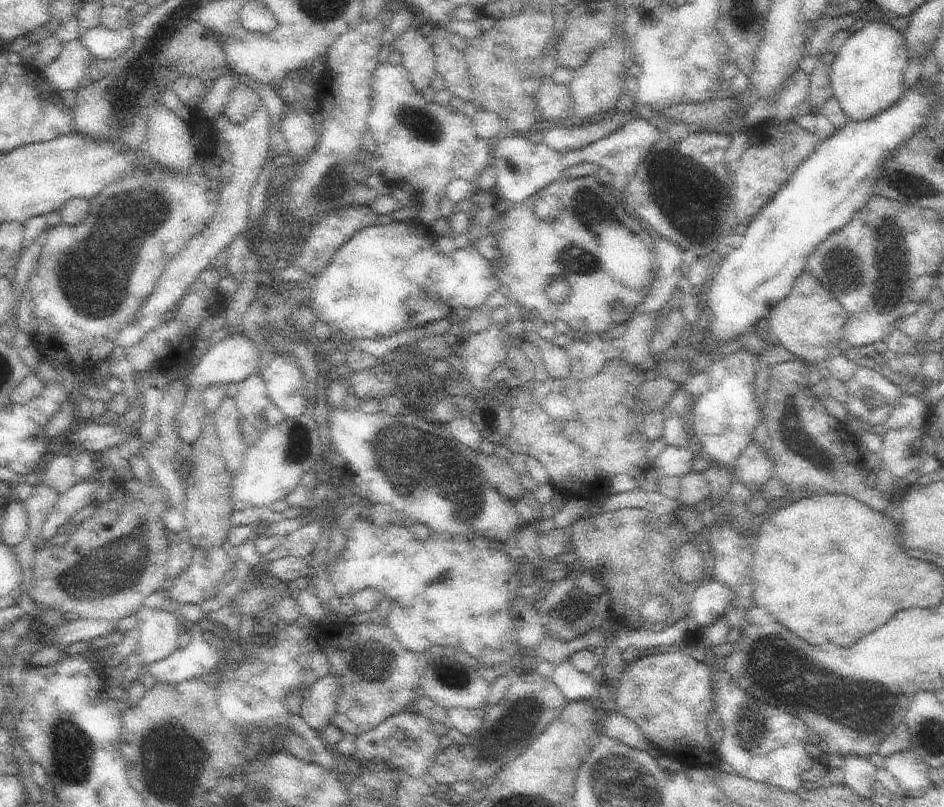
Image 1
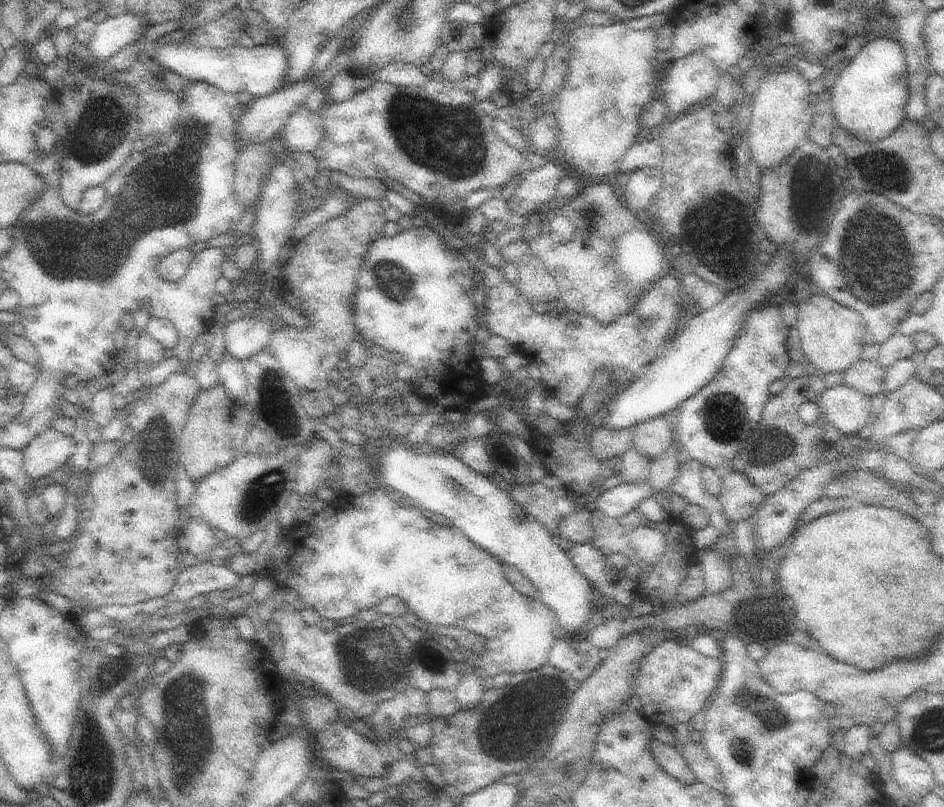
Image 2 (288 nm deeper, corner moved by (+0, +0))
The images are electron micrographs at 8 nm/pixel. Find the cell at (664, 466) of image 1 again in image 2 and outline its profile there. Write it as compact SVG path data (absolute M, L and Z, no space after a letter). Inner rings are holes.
M649 478L637 484L619 484L617 488L597 496L593 502L593 508L603 512L609 518L621 518L631 510L635 510L649 494L651 494Z

